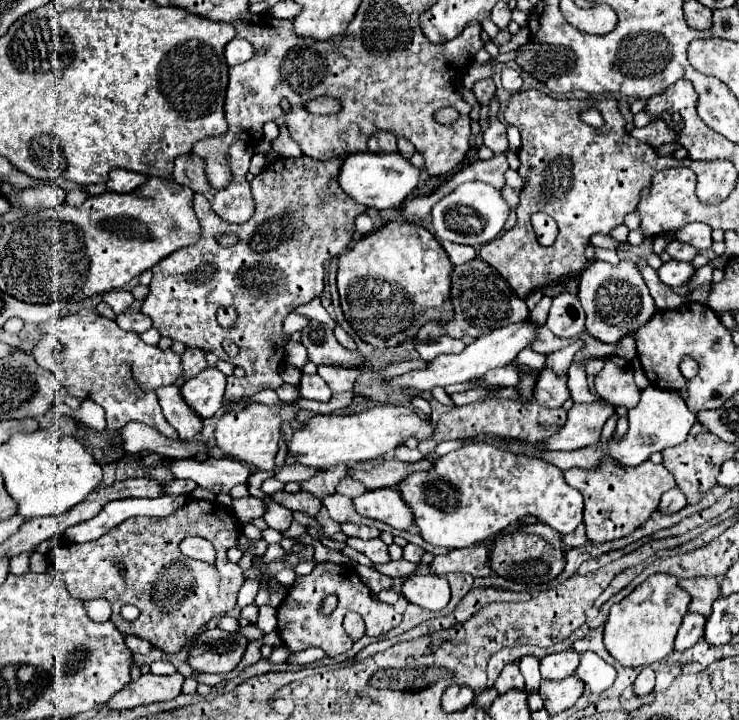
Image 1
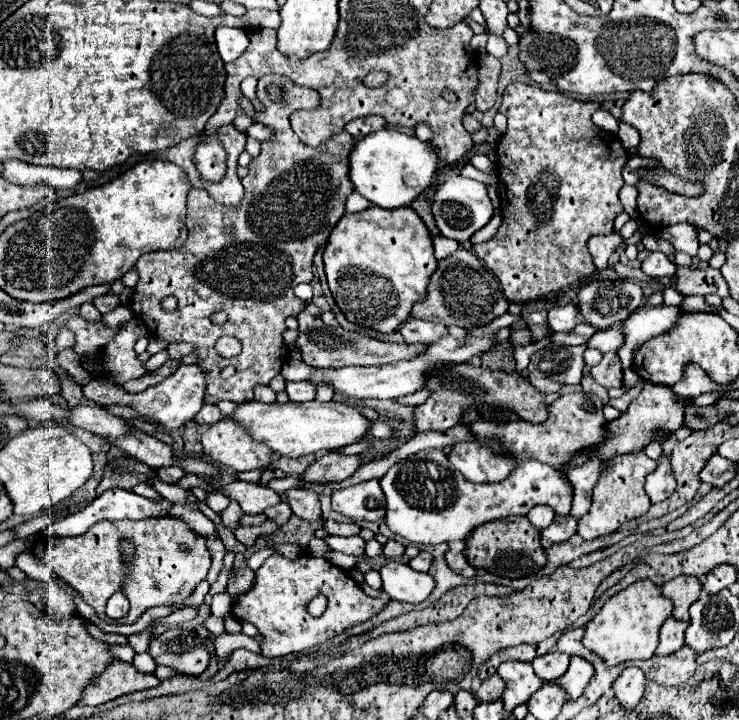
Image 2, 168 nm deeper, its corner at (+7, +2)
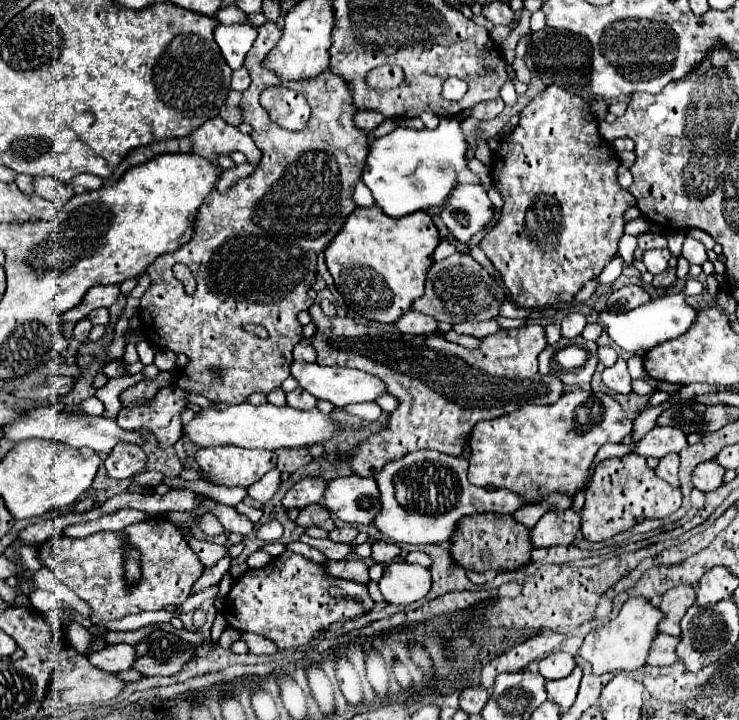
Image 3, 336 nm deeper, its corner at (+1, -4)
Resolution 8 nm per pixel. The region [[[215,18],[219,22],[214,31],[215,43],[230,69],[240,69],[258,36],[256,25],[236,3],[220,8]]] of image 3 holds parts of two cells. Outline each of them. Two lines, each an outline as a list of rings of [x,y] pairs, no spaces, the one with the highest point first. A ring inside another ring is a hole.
[[[236,3],[230,5],[230,7],[220,8],[215,13],[215,18],[219,24],[223,25],[244,24],[256,28],[256,25],[251,23],[250,19],[248,19],[248,14],[244,13],[244,11],[242,11],[240,6]]]
[[[218,24],[214,31],[215,43],[232,70],[244,66],[244,60],[256,36],[258,36],[257,29],[244,24]]]

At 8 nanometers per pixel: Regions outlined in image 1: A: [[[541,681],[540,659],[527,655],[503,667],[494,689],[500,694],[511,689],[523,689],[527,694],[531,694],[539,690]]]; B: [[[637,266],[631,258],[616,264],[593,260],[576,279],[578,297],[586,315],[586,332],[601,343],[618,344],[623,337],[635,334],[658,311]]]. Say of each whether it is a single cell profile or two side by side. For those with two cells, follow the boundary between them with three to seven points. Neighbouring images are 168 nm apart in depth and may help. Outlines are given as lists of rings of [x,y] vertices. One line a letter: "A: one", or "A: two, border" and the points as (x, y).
A: two, border (514, 663), (518, 666), (522, 675), (524, 690)
B: one

